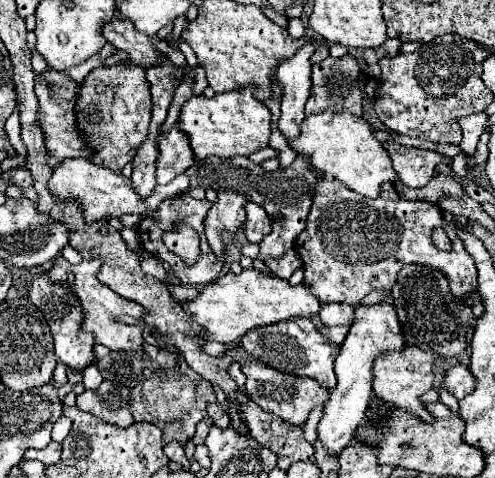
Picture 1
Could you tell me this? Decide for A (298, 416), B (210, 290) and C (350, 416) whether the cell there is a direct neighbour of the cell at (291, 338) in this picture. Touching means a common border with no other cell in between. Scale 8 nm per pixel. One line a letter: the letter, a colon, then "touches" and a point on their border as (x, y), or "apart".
A: touches (291, 374)
B: touches (272, 323)
C: touches (334, 370)

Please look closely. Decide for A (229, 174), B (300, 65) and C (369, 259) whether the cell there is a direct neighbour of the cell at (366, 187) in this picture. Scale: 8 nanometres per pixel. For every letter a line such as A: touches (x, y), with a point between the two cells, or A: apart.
A: touches (309, 161)
B: touches (299, 129)
C: touches (357, 191)

